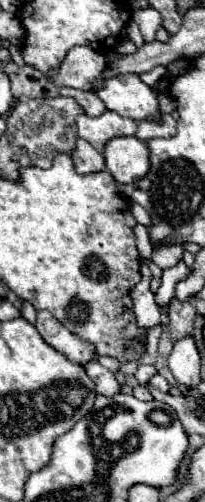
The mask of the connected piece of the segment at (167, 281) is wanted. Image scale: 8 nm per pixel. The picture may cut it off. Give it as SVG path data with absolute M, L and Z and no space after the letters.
M179 262L177 266L173 266L173 268L169 268L169 270L163 270L161 286L159 286L157 294L155 294L155 304L157 304L161 310L167 308L167 302L165 302L165 300L169 298L169 294L173 294L175 284L177 284L181 278L185 278L187 272L189 272L189 268L187 268L183 262Z

